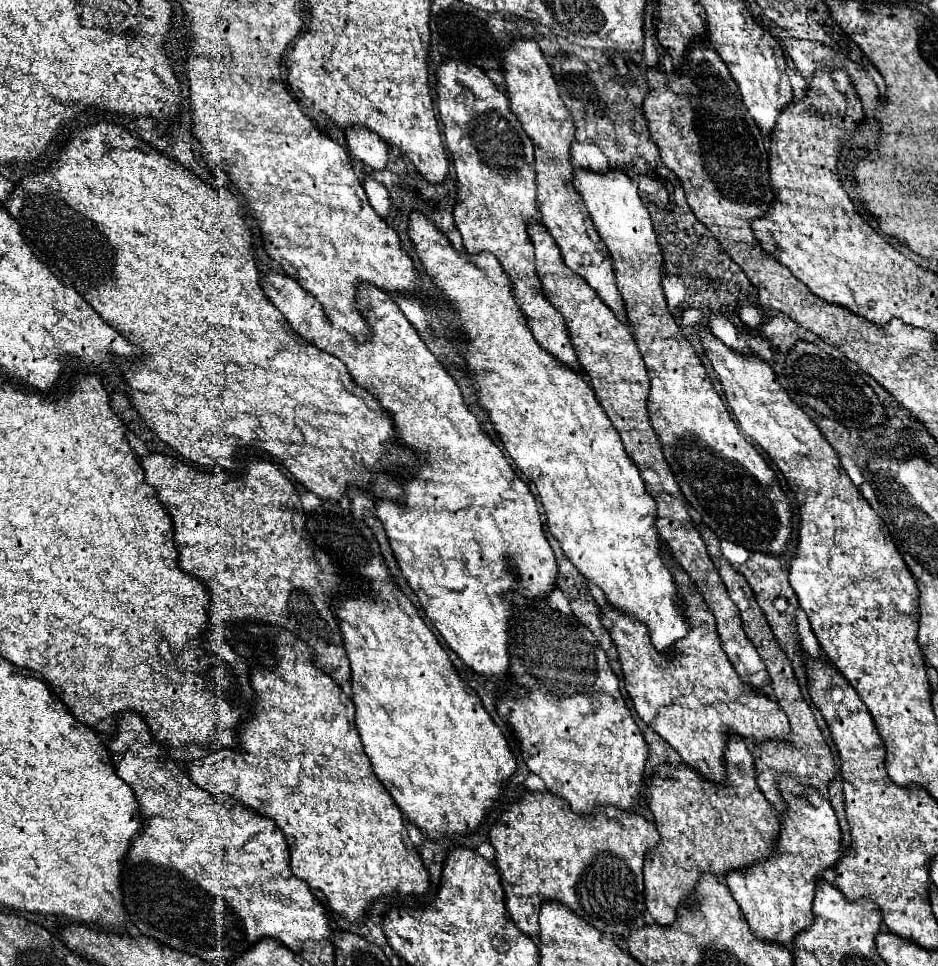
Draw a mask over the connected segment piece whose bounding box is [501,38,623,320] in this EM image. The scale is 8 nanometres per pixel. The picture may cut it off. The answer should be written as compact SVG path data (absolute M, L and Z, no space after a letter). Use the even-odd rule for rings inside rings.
M513 38L507 42L503 60L501 60L501 70L505 76L505 90L507 98L511 104L511 112L515 112L517 120L521 122L523 130L533 142L535 148L535 182L537 182L537 210L541 214L543 226L549 230L553 240L557 242L561 250L563 262L579 276L587 280L587 284L599 294L599 298L615 312L615 316L621 320L623 318L623 302L619 300L619 290L615 288L615 274L611 272L611 256L607 256L607 250L603 248L603 242L599 240L599 234L595 234L595 228L591 224L591 218L587 216L587 208L581 200L581 196L575 192L571 180L573 180L573 166L571 166L571 142L575 140L575 124L567 116L567 108L563 108L563 100L557 92L557 83L551 76L551 68L545 66L545 58L541 54L541 48L537 42L527 42Z

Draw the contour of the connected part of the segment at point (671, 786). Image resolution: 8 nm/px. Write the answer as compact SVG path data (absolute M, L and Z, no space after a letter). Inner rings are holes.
M737 734L729 736L727 748L723 752L723 760L725 760L727 776L725 782L721 784L707 780L687 764L679 764L679 766L661 764L653 772L653 778L645 788L645 800L661 836L661 842L655 848L645 852L645 866L643 866L645 906L655 918L655 922L661 926L667 926L677 918L677 908L687 902L699 874L711 872L723 878L729 870L739 870L751 862L761 862L769 856L769 852L773 852L773 844L779 834L779 820L775 808L767 804L767 798L763 796L763 792L759 792L755 784L753 756L741 736Z

